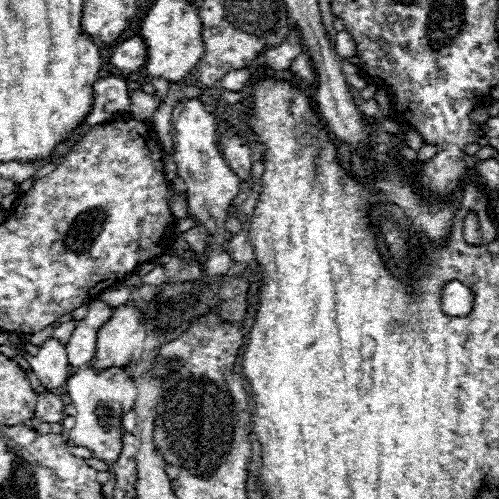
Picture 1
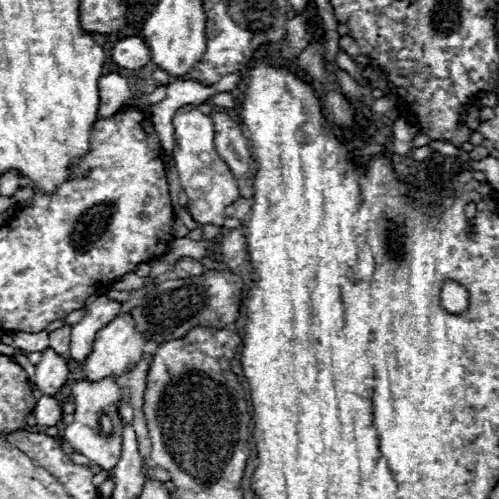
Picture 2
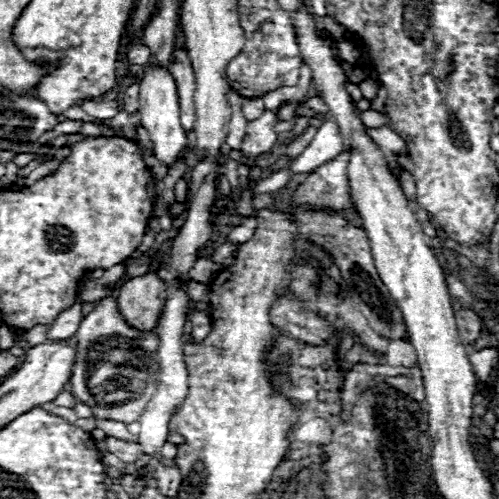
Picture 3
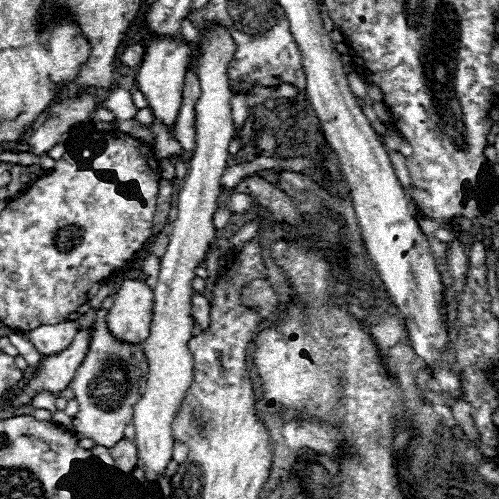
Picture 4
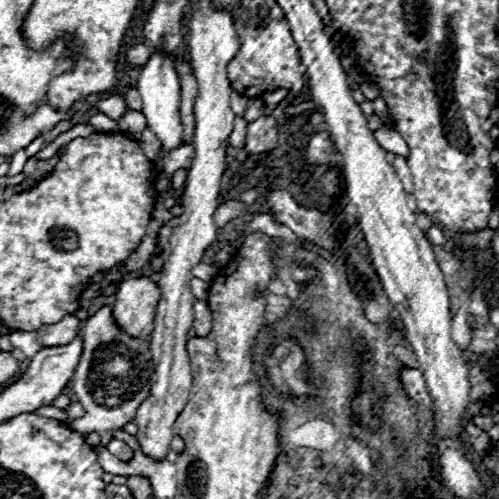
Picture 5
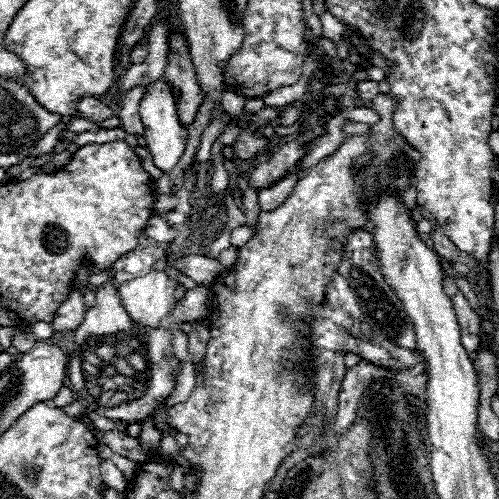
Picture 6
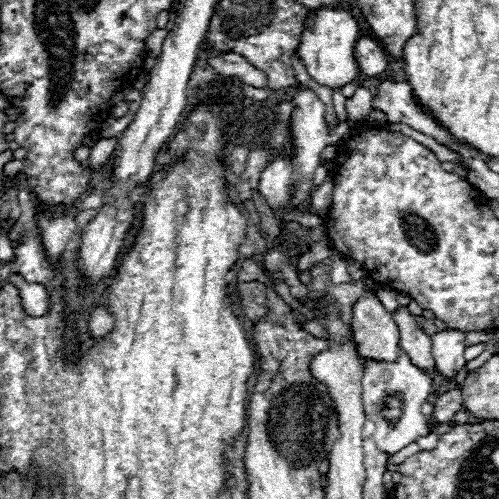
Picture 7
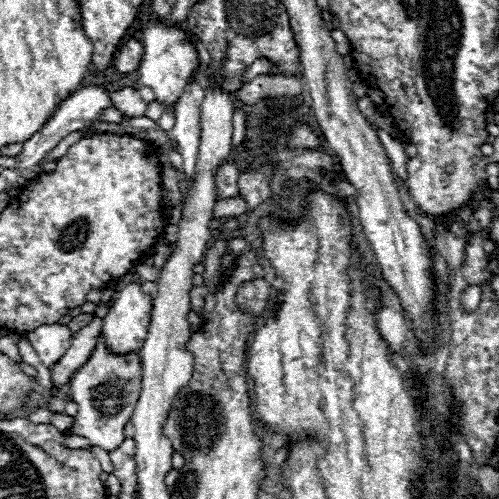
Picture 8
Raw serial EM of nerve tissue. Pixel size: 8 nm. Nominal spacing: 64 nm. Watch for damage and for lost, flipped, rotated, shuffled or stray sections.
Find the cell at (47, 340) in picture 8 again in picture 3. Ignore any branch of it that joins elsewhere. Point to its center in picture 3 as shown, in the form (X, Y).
(66, 326)

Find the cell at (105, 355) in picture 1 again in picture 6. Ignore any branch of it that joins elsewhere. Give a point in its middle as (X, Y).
(147, 300)

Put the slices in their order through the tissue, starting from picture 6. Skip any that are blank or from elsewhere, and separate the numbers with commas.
6, 3, 5, 4, 8, 7, 1, 2

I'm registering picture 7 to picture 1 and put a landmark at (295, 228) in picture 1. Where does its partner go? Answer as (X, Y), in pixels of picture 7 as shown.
(203, 228)

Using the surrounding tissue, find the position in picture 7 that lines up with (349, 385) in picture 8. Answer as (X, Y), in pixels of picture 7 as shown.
(149, 385)

